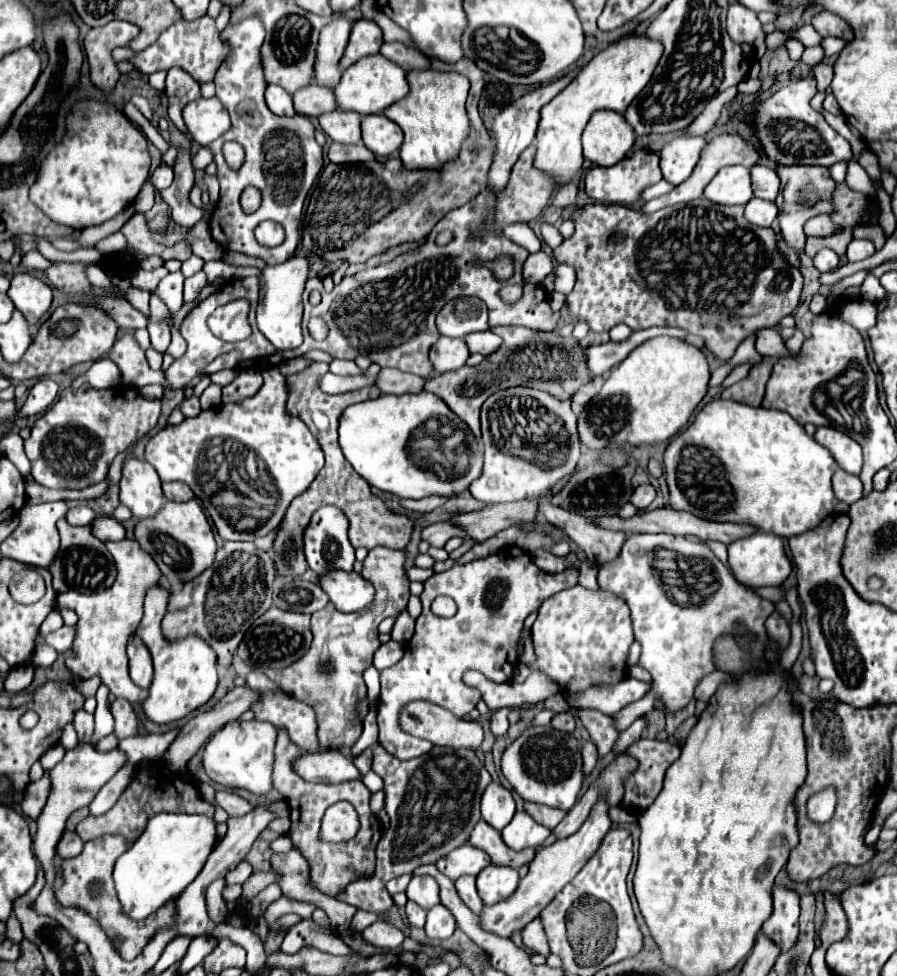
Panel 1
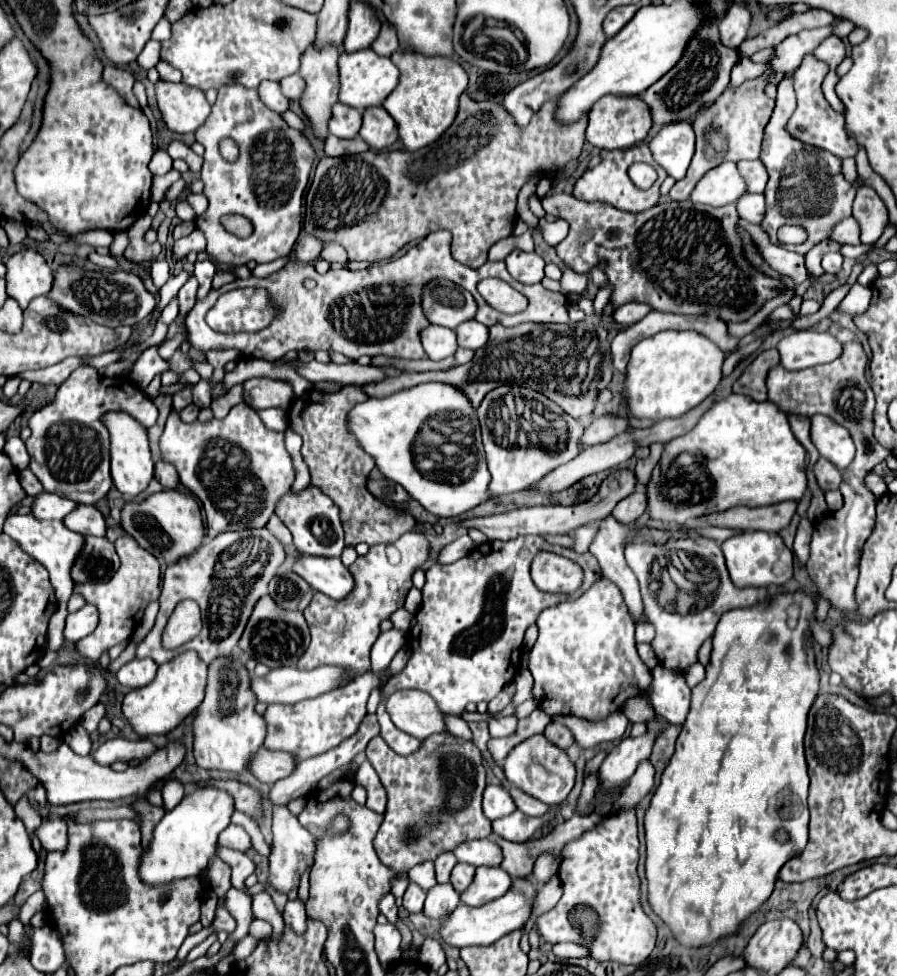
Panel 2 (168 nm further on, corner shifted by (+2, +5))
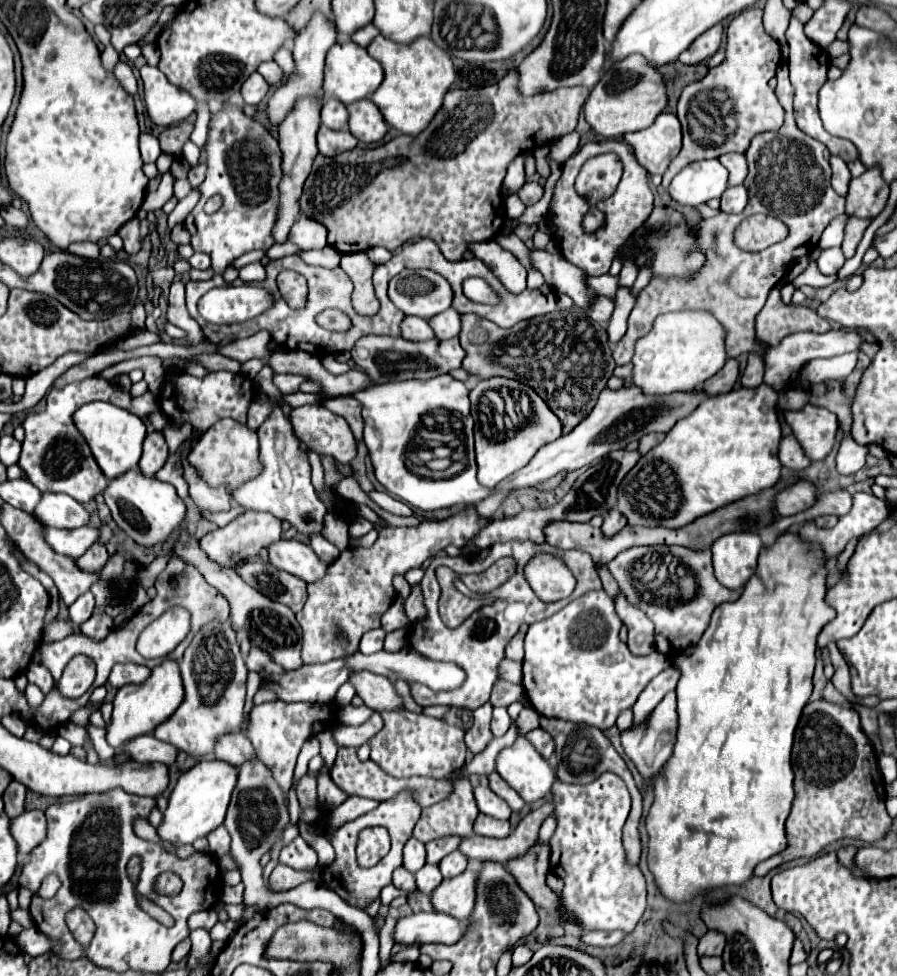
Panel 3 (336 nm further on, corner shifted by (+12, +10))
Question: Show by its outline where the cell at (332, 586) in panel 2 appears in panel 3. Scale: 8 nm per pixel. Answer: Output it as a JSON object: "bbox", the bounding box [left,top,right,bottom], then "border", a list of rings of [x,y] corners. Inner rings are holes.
{"bbox":[268,538,326,582],"border":[[[280,538],[268,546],[268,556],[274,568],[290,572],[306,582],[318,580],[326,572],[326,564],[316,556],[316,552],[298,540]]]}

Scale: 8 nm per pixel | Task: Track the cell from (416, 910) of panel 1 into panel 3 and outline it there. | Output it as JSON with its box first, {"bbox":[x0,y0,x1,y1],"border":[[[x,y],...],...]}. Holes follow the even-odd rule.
{"bbox":[392,866,416,892],"border":[[[404,866],[396,868],[394,870],[394,878],[392,878],[392,884],[400,890],[408,890],[408,892],[414,892],[416,890],[416,880],[414,880],[414,874],[408,872]]]}

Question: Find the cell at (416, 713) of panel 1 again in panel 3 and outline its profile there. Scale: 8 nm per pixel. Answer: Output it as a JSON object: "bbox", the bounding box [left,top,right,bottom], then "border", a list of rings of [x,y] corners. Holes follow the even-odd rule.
{"bbox":[350,670,402,712],"border":[[[360,670],[360,672],[350,672],[350,682],[354,684],[356,694],[364,700],[368,708],[376,712],[402,708],[402,698],[396,694],[394,684],[386,680],[386,676]]]}

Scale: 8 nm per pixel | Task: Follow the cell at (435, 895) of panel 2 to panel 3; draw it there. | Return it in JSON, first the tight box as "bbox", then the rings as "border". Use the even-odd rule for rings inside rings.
{"bbox":[416,864,442,894],"border":[[[424,864],[418,872],[416,872],[416,886],[420,892],[430,894],[438,884],[442,882],[442,874],[438,864]]]}

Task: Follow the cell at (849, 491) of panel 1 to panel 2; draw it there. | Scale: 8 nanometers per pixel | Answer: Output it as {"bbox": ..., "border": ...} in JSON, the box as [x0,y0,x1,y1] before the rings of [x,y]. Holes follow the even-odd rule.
{"bbox":[814,459,842,491],"border":[[[820,459],[814,467],[814,475],[818,479],[818,485],[824,489],[824,491],[832,491],[832,489],[838,489],[840,483],[842,483],[842,471],[830,463],[828,459]]]}

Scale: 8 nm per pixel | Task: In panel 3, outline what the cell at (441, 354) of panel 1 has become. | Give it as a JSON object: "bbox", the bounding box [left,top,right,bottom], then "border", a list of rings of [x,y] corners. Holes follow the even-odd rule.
{"bbox":[400,316,434,342],"border":[[[406,316],[400,324],[400,332],[406,340],[414,340],[414,342],[434,338],[434,332],[430,332],[428,322],[424,318],[418,318],[418,316]]]}

